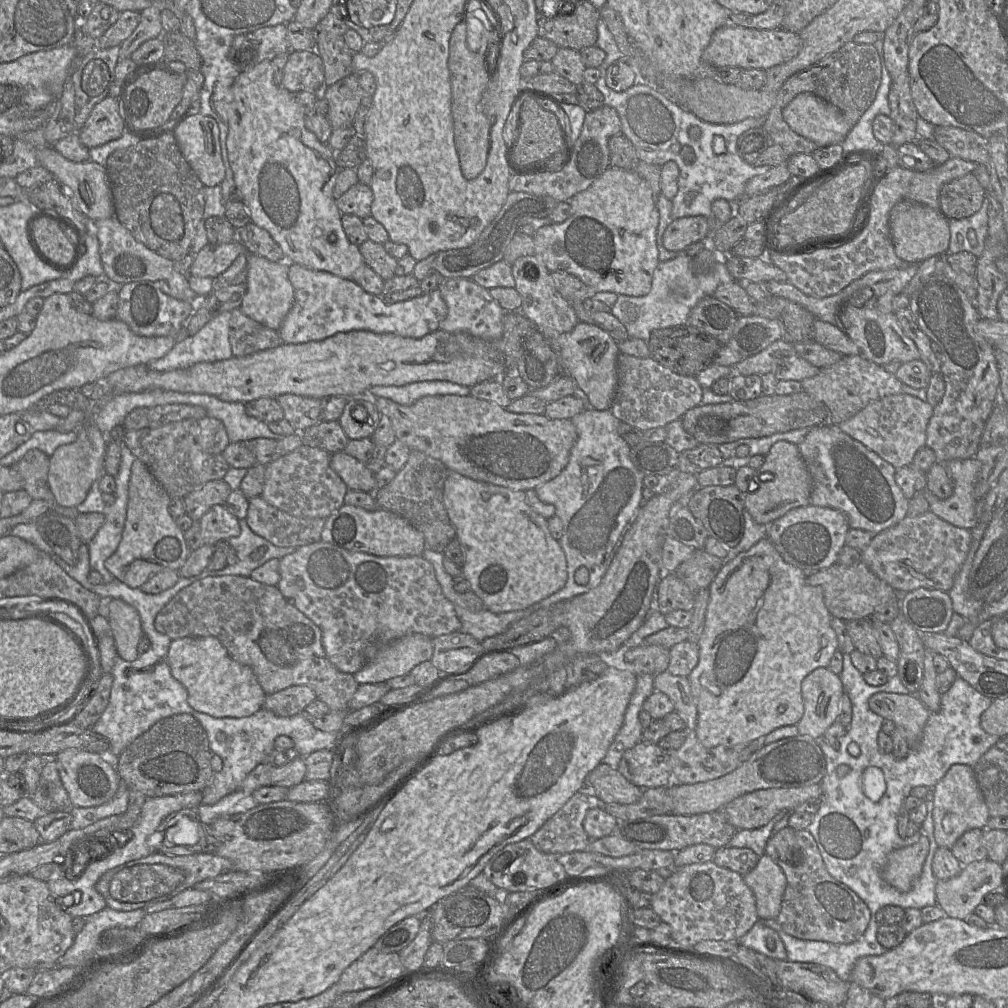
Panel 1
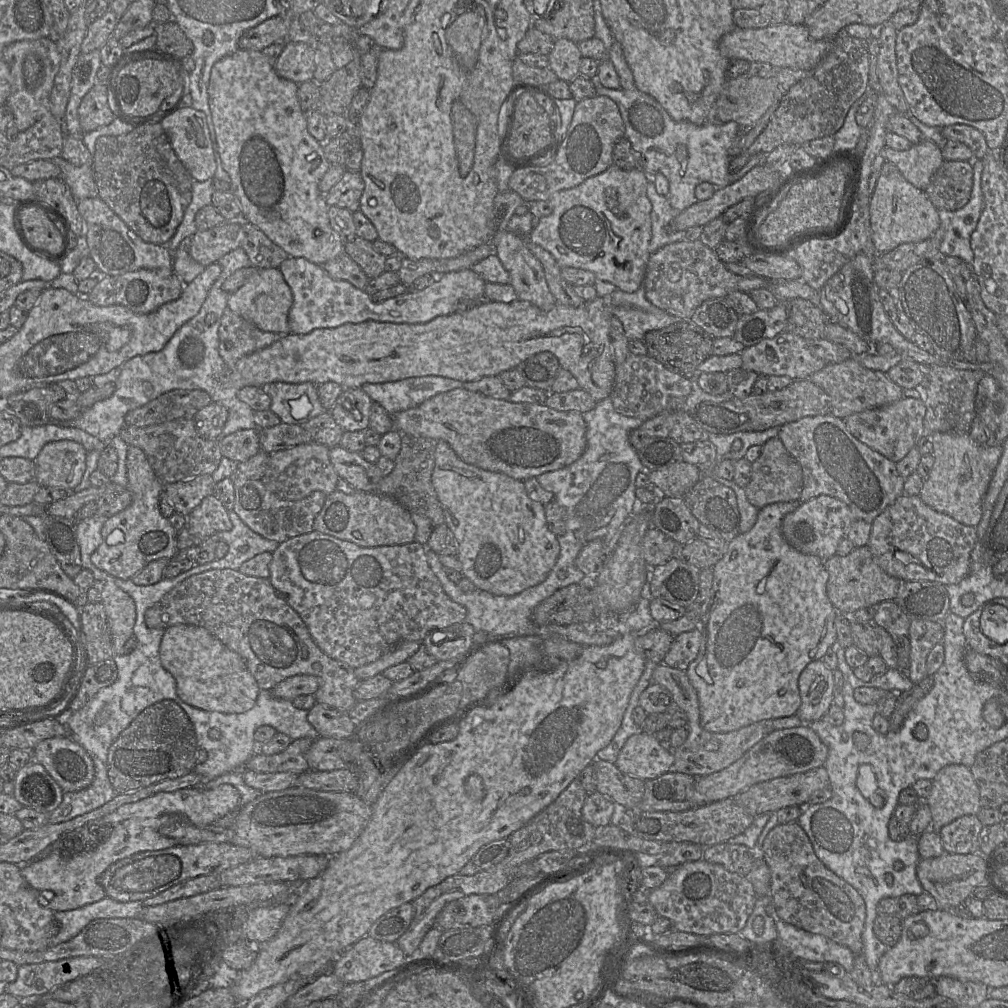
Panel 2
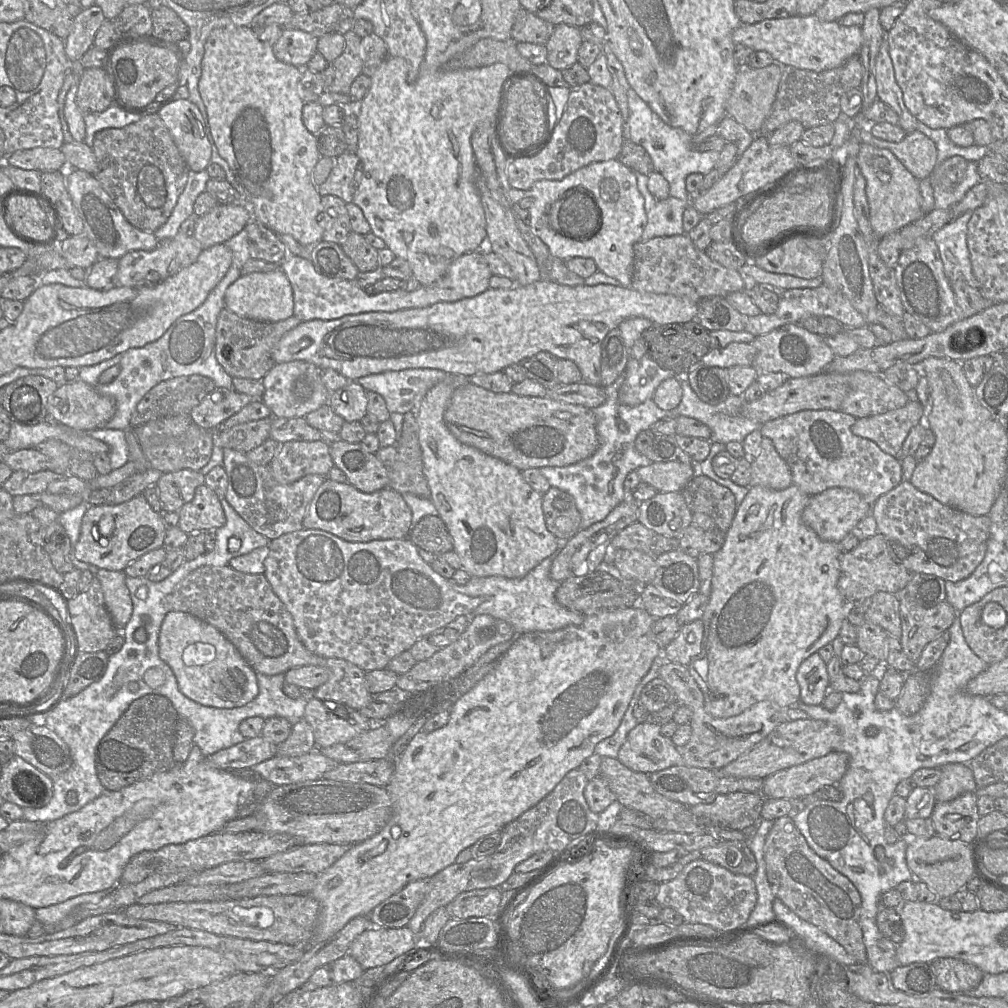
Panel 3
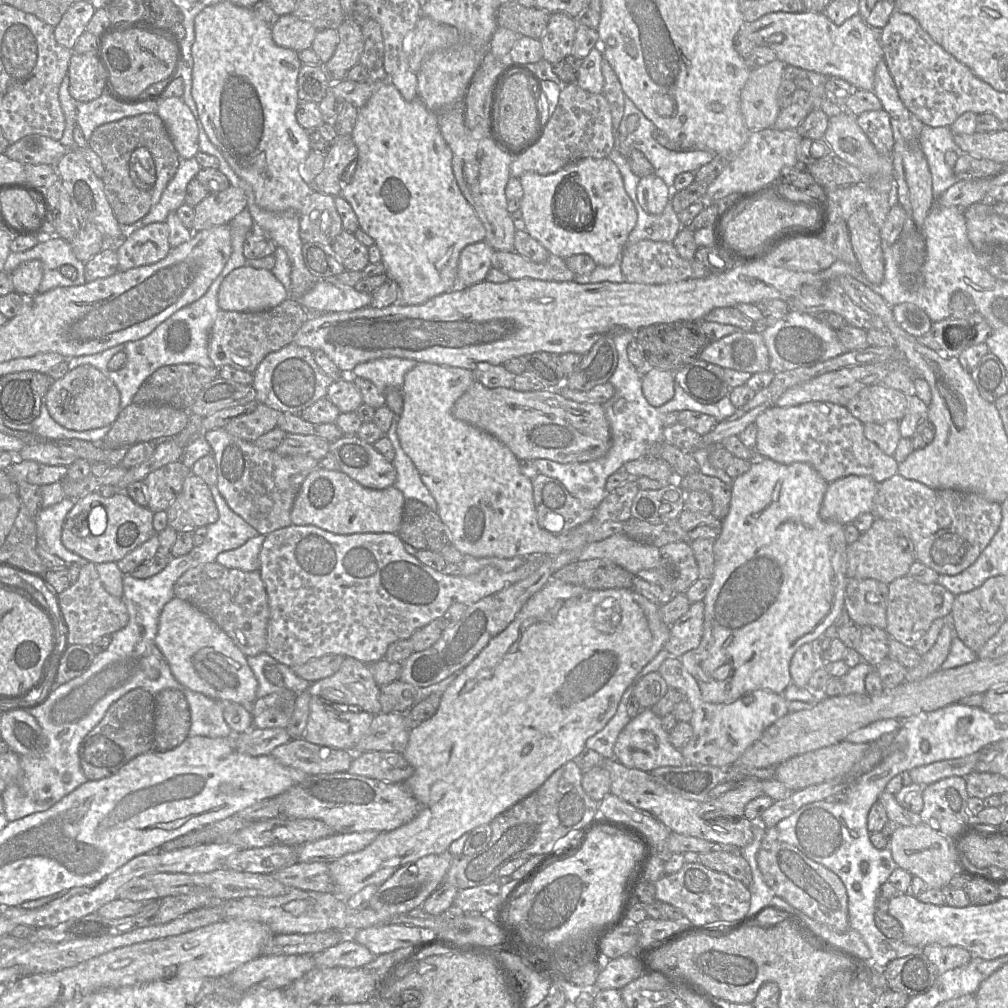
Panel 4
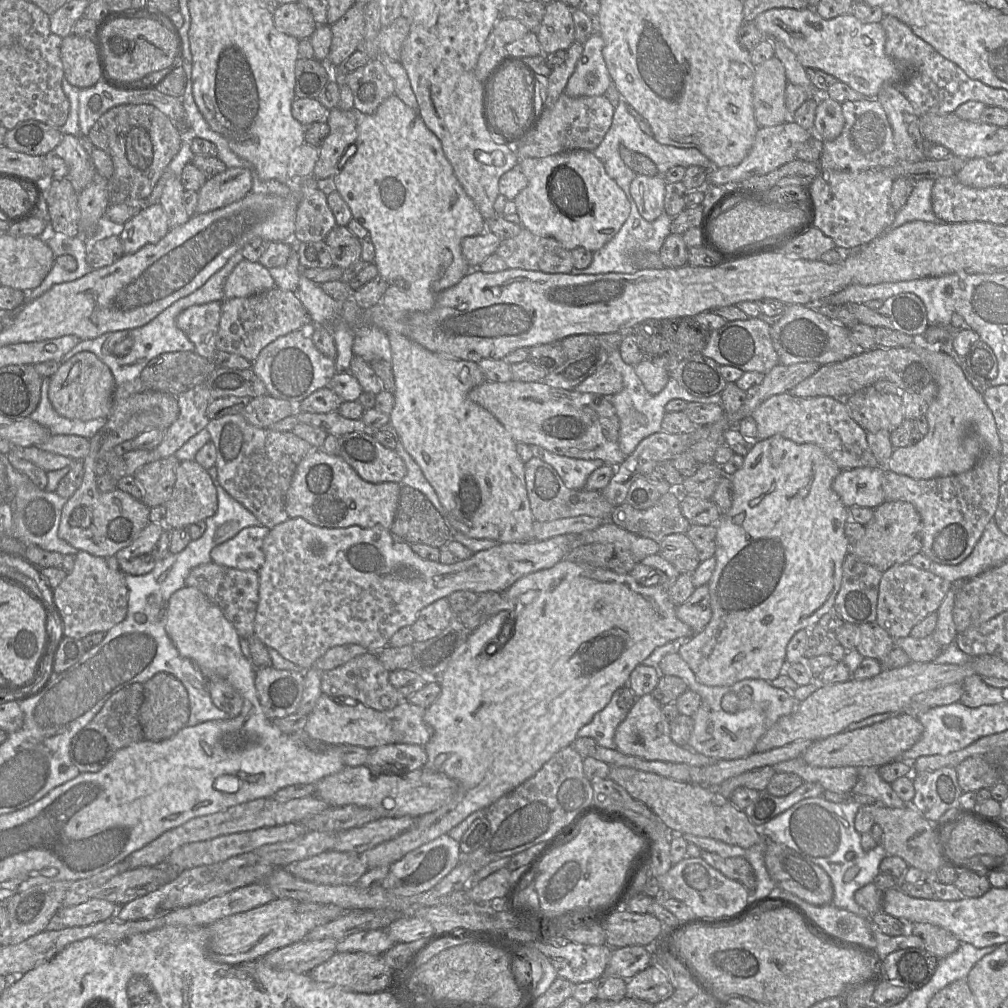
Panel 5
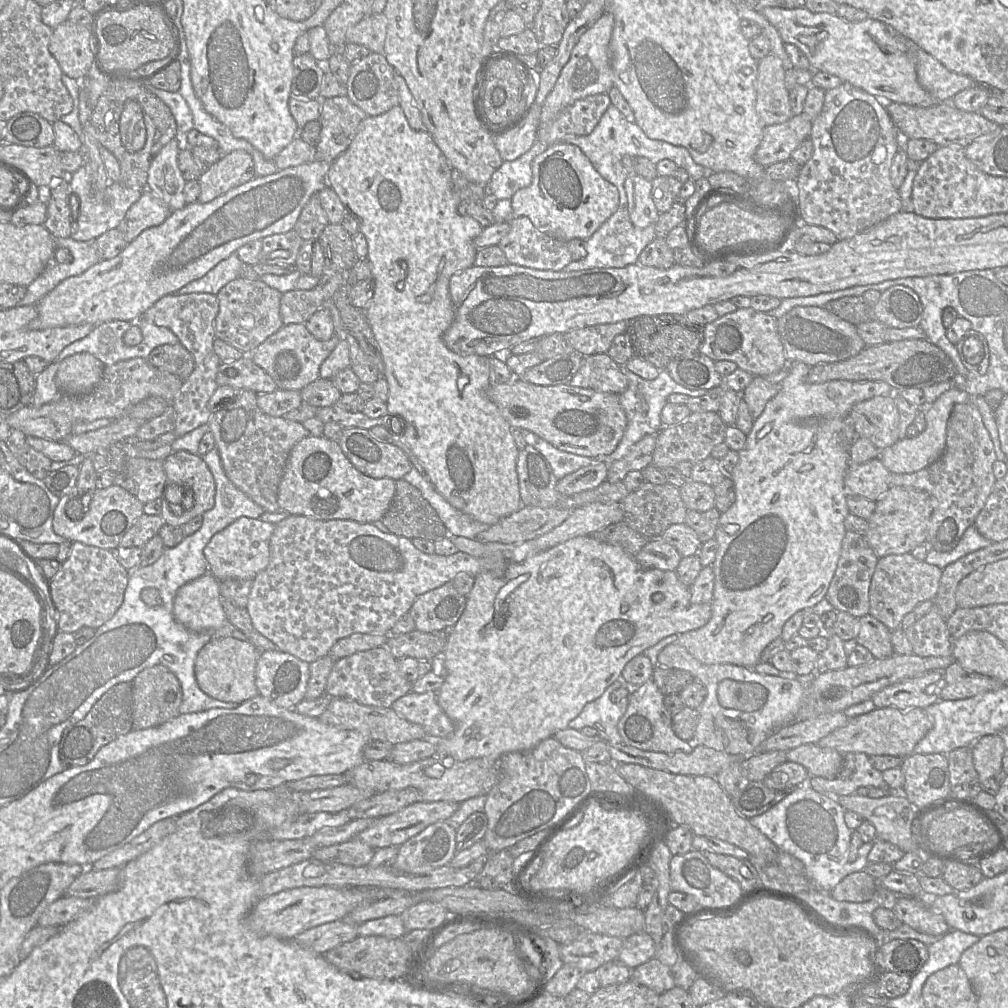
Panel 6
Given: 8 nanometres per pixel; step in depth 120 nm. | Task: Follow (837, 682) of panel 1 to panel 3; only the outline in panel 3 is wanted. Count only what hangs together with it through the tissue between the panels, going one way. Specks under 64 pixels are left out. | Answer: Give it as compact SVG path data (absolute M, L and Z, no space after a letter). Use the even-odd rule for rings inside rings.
M813 653L799 666L796 680L800 687L800 700L807 705L821 705L830 684L827 664L819 654Z

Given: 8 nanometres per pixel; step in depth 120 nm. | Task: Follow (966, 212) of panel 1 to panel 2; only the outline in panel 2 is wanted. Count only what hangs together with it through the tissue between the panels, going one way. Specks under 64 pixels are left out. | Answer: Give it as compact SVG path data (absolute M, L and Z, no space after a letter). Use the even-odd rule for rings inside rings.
M944 161L925 192L937 209L956 211L969 202L972 188L973 168L968 161Z

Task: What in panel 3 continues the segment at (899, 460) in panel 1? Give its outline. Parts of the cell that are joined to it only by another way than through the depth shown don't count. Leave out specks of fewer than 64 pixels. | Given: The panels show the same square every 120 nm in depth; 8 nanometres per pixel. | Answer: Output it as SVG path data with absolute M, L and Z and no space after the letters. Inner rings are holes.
M919 401L868 417L857 418L852 433L876 443L885 453L896 457L910 430L925 422L927 407Z

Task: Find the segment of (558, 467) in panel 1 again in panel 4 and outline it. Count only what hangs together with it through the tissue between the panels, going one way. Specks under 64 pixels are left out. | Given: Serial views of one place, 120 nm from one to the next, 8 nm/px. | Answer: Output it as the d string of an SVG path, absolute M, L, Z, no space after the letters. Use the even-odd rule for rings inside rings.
M475 381L455 402L453 416L482 431L506 445L519 460L549 459L559 463L589 462L603 457L612 443L609 420L603 405L579 403L564 398L553 388L540 391L518 391L511 388L488 388Z

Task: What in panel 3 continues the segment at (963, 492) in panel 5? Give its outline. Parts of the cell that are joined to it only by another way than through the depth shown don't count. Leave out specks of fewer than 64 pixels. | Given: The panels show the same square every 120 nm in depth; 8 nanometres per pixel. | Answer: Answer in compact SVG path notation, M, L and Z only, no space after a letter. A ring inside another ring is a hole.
M901 481L879 497L872 506L871 514L876 520L877 533L883 535L891 546L892 559L913 574L934 575L945 582L958 582L970 576L985 556L991 526L988 514L972 516L944 505L915 488L909 481Z

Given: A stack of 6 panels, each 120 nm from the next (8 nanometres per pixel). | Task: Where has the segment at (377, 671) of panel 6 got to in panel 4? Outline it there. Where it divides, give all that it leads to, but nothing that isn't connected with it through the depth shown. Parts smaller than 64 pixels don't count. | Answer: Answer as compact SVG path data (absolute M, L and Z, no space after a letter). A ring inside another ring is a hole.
M345 657L340 669L334 675L311 683L308 691L312 696L329 703L357 706L374 716L381 713L381 687L376 683L369 665L352 657Z

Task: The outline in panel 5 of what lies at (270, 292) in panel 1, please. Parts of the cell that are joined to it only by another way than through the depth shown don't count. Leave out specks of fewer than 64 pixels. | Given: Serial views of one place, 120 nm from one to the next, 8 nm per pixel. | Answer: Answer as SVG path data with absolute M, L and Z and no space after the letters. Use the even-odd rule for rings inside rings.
M242 260L238 263L224 285L225 299L248 297L275 288L269 270L259 262Z

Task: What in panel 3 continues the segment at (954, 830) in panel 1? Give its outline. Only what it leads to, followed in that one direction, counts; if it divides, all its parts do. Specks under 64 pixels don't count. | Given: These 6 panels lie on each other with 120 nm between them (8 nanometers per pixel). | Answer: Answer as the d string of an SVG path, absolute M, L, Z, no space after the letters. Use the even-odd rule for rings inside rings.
M949 763L941 767L941 777L934 787L937 802L954 800L967 792L975 792L978 788L973 772L967 764Z

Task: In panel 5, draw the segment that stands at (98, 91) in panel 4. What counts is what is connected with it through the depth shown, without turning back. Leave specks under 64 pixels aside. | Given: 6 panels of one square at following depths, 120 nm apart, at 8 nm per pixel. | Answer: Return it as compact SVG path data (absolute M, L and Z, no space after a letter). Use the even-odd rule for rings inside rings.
M70 34L62 39L60 57L64 77L78 88L88 88L103 80L101 59L94 40Z

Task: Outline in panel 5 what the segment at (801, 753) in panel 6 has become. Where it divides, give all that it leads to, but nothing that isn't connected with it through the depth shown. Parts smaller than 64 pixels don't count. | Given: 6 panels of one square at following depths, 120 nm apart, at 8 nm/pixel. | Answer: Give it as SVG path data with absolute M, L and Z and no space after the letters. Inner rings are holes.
M802 757L782 761L772 767L775 773L794 773L804 782L817 783L824 790L839 794L850 793L858 781L858 768L856 767L814 767L808 765Z

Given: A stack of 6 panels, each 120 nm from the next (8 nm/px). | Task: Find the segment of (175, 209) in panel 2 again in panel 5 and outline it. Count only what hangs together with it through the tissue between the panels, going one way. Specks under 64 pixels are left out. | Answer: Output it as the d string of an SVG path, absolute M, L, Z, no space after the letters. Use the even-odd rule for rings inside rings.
M121 104L104 112L88 134L94 147L106 152L112 159L114 174L107 182L109 204L120 204L148 198L160 178L167 171L171 161L180 150L184 134L174 122L149 104Z

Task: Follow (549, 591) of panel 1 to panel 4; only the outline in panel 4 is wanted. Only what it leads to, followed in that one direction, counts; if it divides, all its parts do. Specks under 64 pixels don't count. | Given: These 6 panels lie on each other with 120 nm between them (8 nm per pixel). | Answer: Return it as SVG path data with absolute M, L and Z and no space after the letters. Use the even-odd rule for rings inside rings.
M421 362L412 368L405 375L404 383L401 388L403 412L399 417L397 417L397 436L400 444L417 468L422 482L436 500L437 513L449 530L451 544L454 545L463 555L471 555L478 558L499 557L510 559L516 556L530 554L557 554L566 549L566 543L569 541L568 534L553 533L539 525L533 498L533 485L531 479L522 473L519 459L495 436L456 419L452 414L452 408L455 402L466 392L475 380L474 371L460 367L440 366Z

